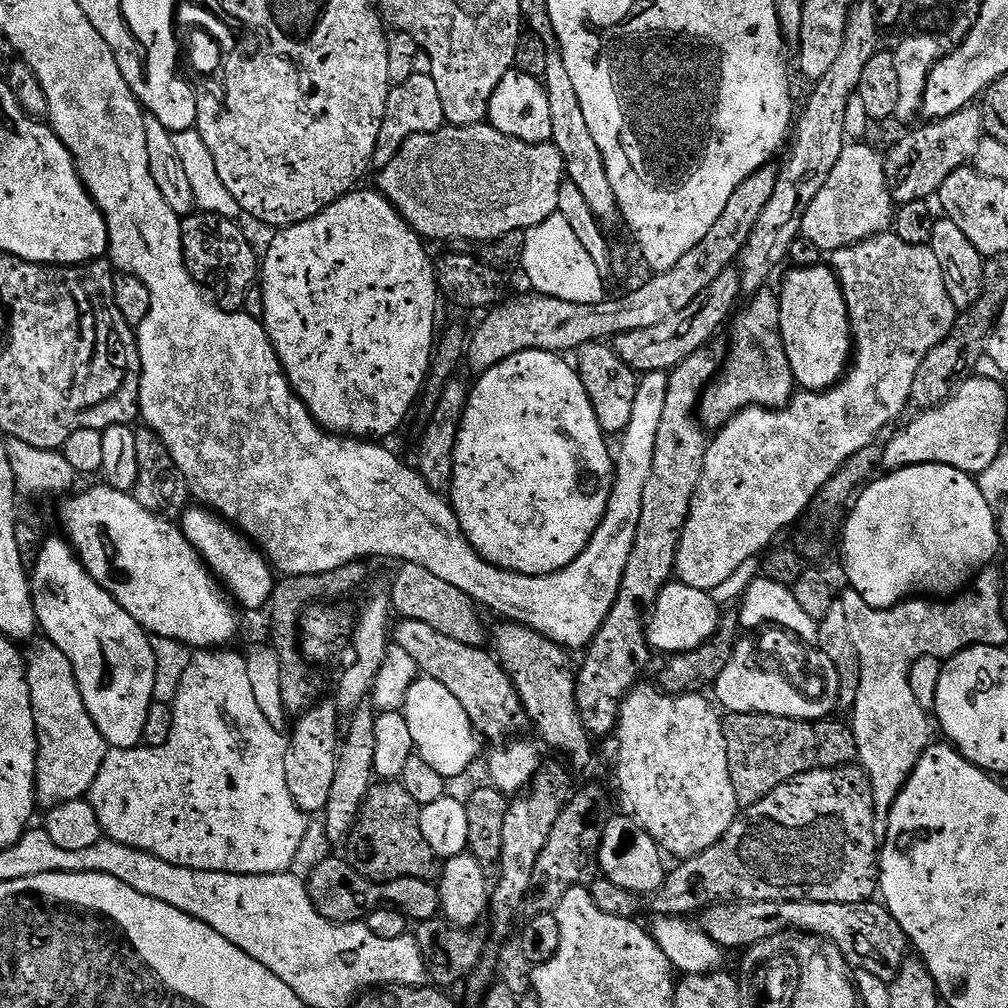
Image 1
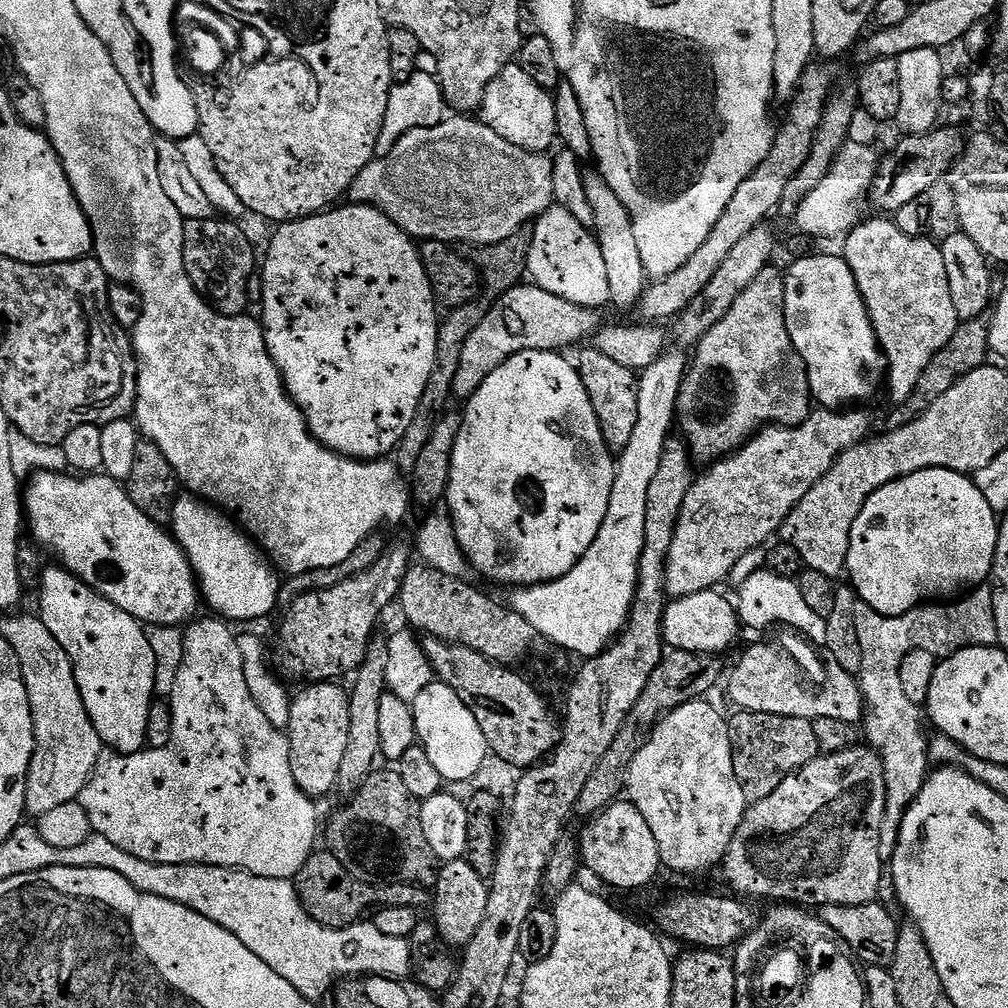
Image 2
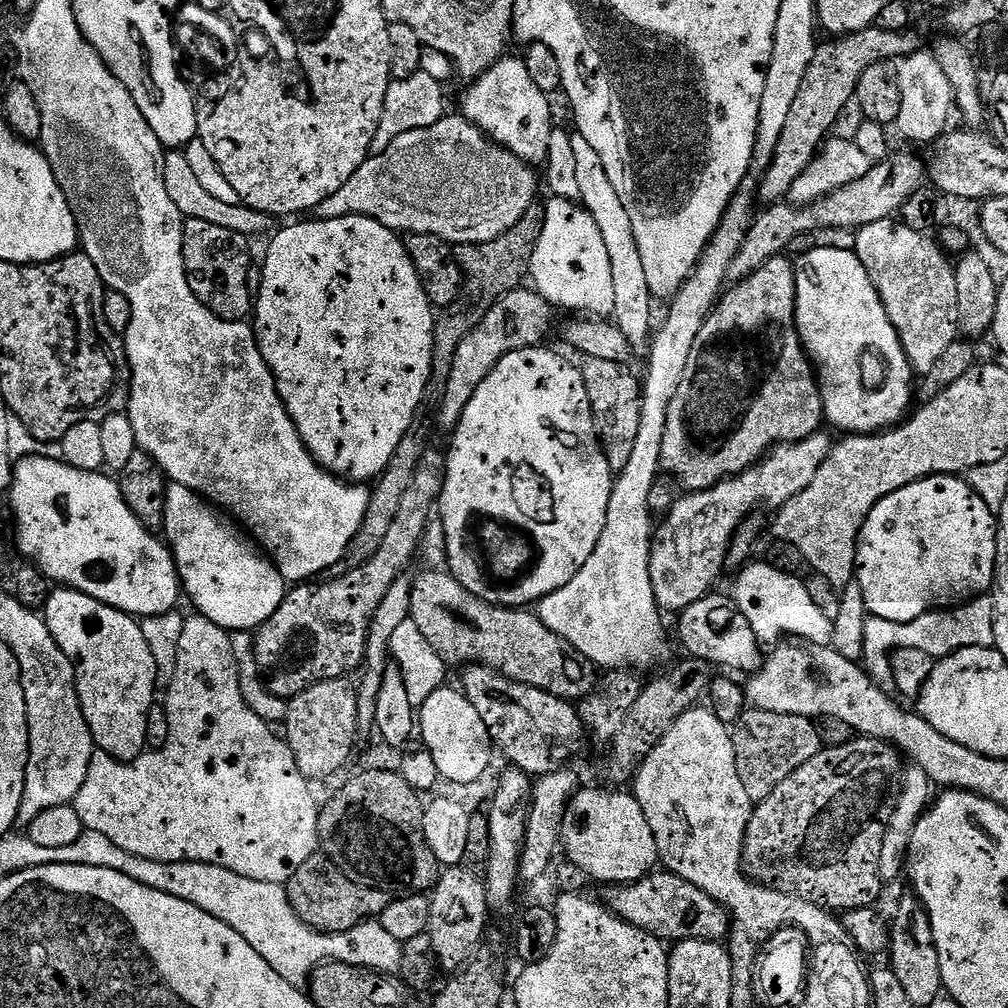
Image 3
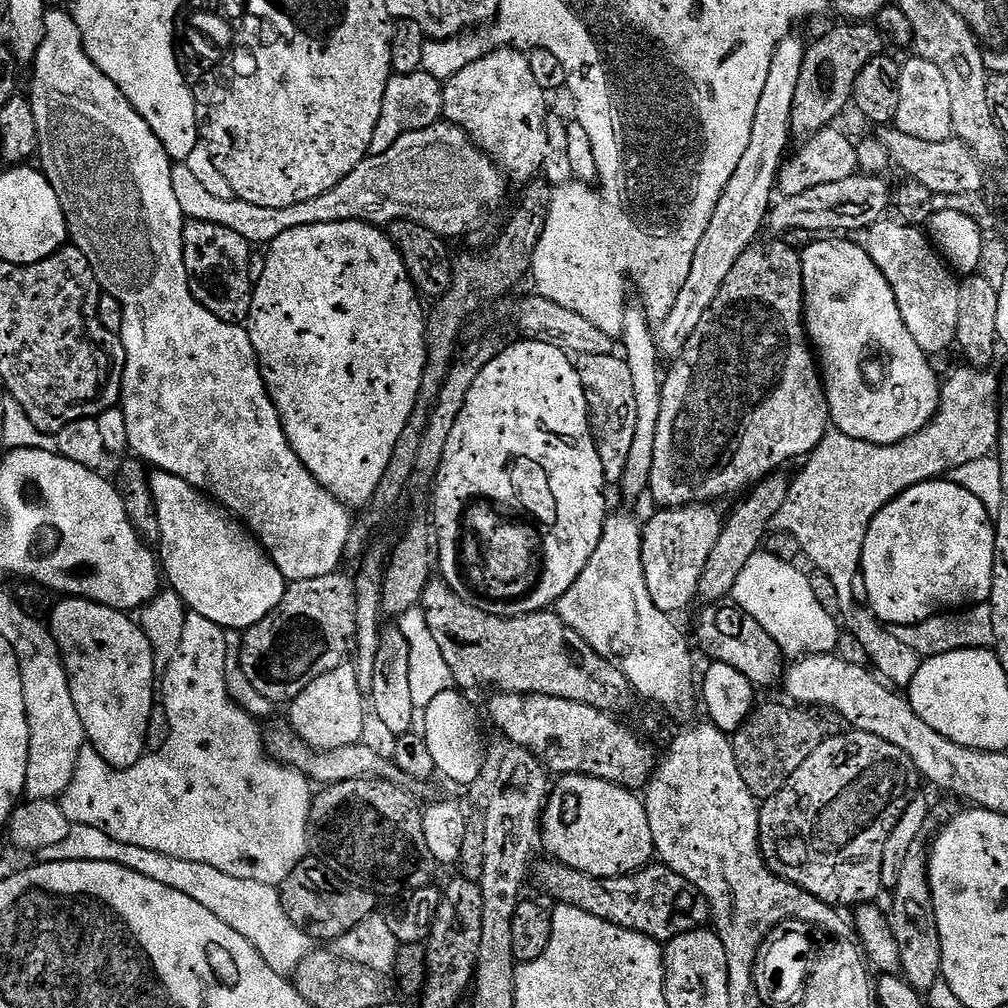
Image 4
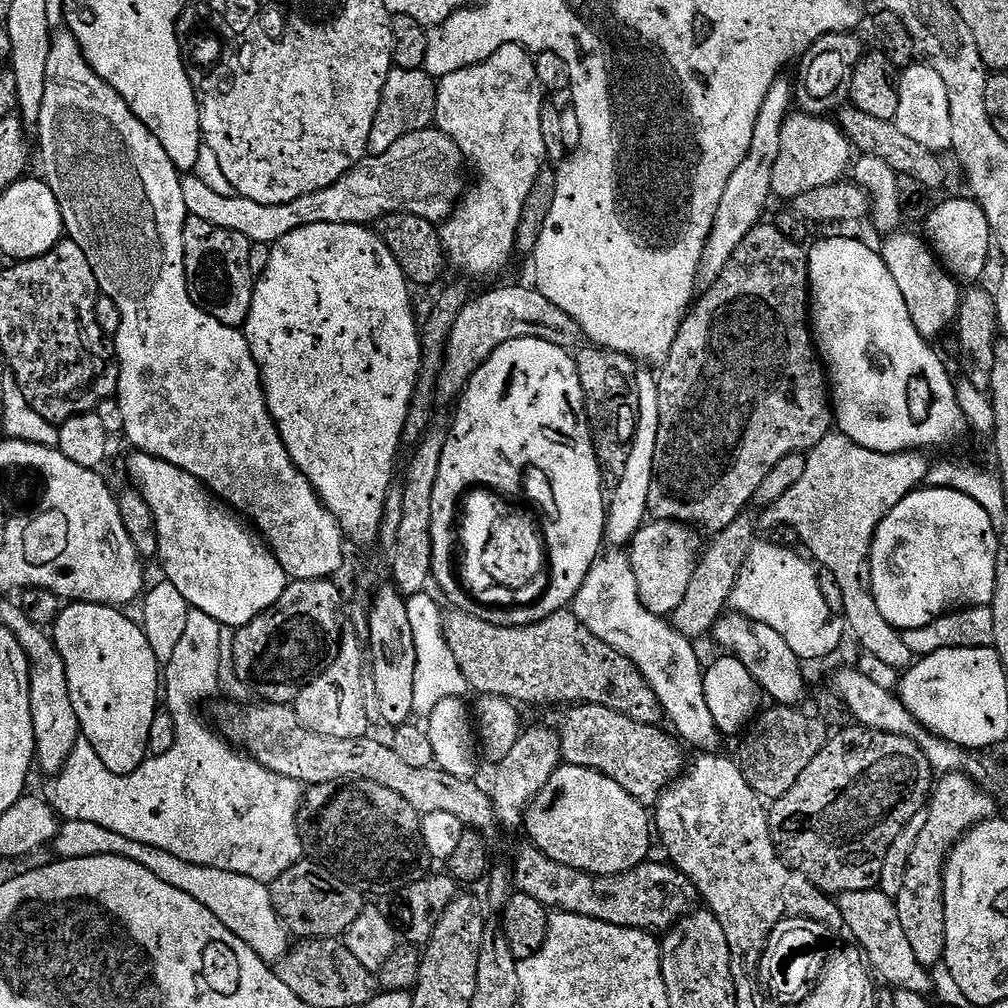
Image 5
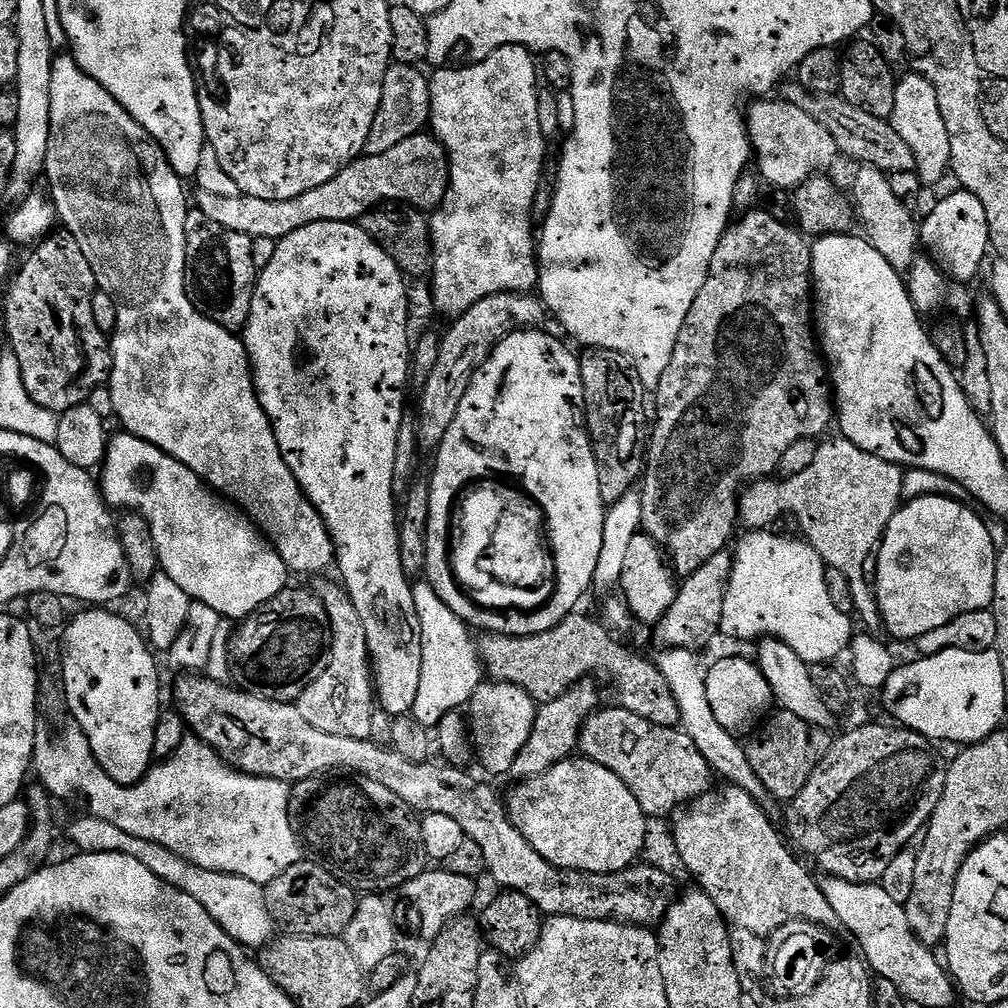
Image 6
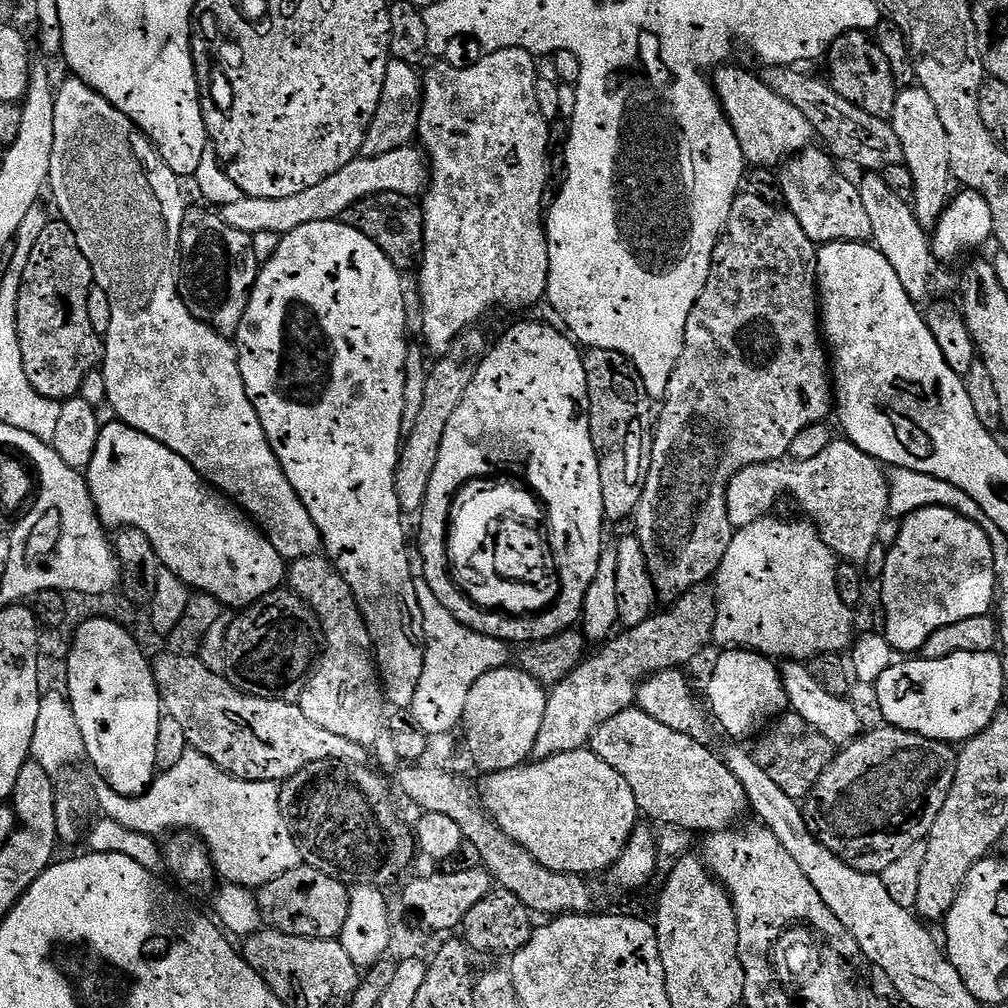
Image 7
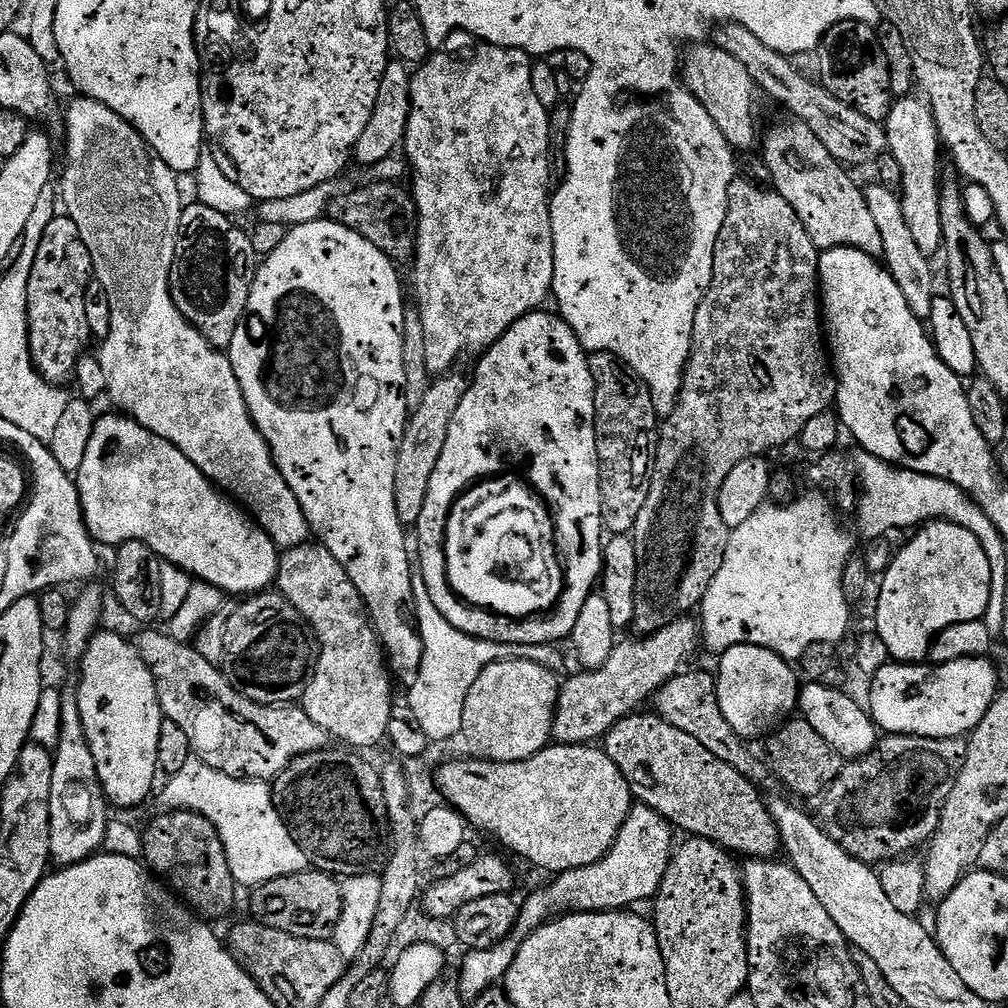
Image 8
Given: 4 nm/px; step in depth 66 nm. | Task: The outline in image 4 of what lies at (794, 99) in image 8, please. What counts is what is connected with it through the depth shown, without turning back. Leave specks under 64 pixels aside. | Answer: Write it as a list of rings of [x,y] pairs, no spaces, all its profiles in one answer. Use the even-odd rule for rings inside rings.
[[[895,126],[879,129],[878,138],[886,148],[886,154],[893,165],[905,172],[909,181],[926,186],[936,198],[942,196],[964,196],[981,191],[984,184],[985,165],[968,149],[961,140],[951,138],[942,142],[922,141],[913,135],[904,134]]]

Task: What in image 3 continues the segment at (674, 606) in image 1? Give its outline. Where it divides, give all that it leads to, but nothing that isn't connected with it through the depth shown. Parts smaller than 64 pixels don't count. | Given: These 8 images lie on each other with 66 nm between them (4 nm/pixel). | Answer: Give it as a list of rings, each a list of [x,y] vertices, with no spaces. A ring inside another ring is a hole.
[[[705,594],[701,600],[694,602],[694,606],[679,613],[680,640],[688,651],[685,653],[713,666],[721,664],[724,667],[721,669],[731,670],[733,673],[751,674],[758,671],[762,663],[762,645],[754,634],[754,626],[746,622],[746,614],[742,614],[736,607],[731,595],[716,595]]]

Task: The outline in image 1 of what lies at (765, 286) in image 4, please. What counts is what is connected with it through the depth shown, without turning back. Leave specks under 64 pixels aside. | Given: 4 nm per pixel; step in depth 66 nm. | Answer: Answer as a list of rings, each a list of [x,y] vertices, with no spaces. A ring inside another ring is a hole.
[[[761,290],[751,297],[748,305],[745,303],[739,309],[732,328],[732,345],[728,348],[728,361],[723,361],[722,371],[718,379],[709,384],[700,394],[698,415],[701,424],[708,430],[720,430],[731,422],[737,414],[746,408],[787,408],[792,403],[792,397],[798,385],[794,370],[790,368],[790,358],[786,358],[786,346],[780,333],[780,298],[775,291]]]

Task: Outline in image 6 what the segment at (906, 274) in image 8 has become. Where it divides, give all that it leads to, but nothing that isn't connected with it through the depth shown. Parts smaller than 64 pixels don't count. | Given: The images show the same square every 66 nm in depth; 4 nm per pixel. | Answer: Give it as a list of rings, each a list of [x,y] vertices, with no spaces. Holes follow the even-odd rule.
[[[860,166],[855,170],[857,172],[852,180],[850,199],[859,223],[860,220],[864,223],[863,235],[874,246],[874,250],[878,250],[878,254],[882,254],[882,258],[886,258],[886,262],[894,266],[896,272],[907,273],[912,263],[918,258],[916,248],[921,247],[917,218],[915,220],[912,217],[912,212],[908,209],[909,205],[894,194],[894,187],[890,186],[888,181],[889,173],[867,166]]]

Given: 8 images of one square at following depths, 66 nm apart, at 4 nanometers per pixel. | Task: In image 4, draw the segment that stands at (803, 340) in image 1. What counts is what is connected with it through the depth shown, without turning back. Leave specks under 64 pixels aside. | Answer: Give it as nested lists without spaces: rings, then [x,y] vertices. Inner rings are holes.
[[[816,238],[808,249],[800,252],[802,262],[802,282],[804,283],[804,326],[808,334],[811,347],[818,361],[818,367],[822,373],[824,393],[828,399],[828,414],[835,431],[846,434],[850,438],[858,438],[862,442],[874,442],[875,444],[897,444],[906,438],[910,438],[918,430],[925,428],[936,417],[936,408],[940,404],[941,377],[936,377],[932,369],[929,353],[923,352],[910,338],[910,330],[906,330],[906,322],[902,322],[902,312],[898,310],[898,302],[894,298],[894,292],[890,290],[890,284],[874,266],[874,258],[859,243],[852,238]]]

